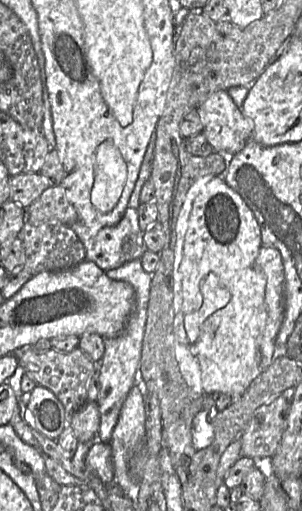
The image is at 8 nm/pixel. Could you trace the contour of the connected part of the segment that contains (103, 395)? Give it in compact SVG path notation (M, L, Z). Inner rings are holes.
M140 259L129 261L118 268L106 271L106 275L110 279L130 284L134 289L135 298L133 310L122 333L113 338L103 338L105 352L99 362L100 391L97 400L101 417L97 440L103 443L110 442L123 404L131 389L140 380L139 364L151 285L151 275L143 270Z

